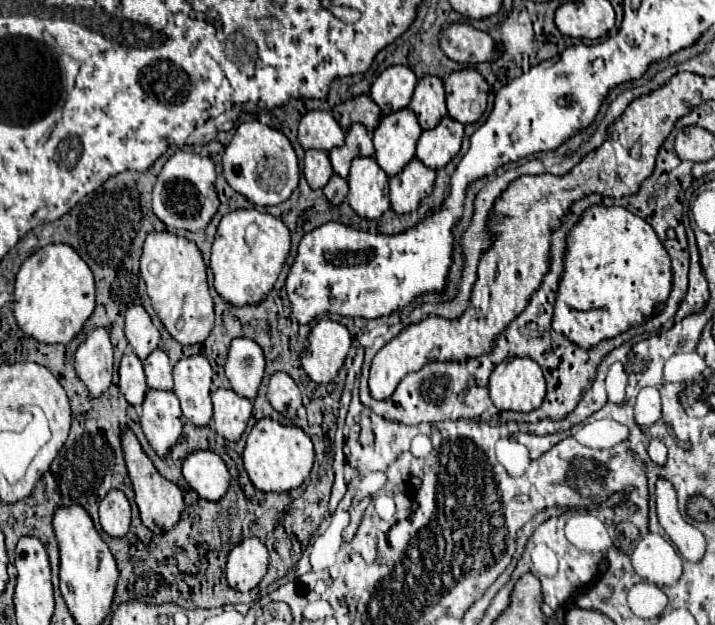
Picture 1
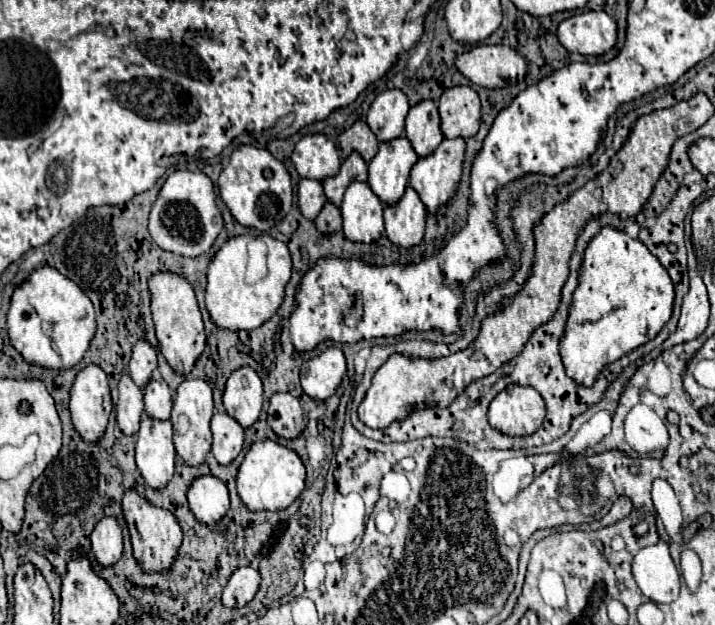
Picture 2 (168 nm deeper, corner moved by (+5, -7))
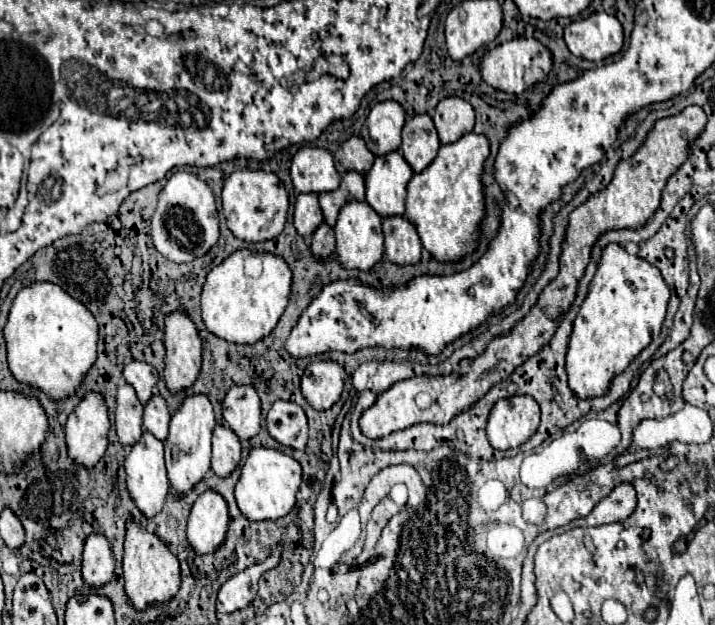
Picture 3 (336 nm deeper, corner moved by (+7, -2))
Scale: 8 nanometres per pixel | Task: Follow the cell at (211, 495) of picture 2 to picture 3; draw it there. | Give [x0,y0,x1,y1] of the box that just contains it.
[187,491,229,555]

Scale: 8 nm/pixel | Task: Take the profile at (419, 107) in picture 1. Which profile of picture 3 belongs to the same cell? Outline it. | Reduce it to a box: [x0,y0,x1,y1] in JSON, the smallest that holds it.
[403,115,439,173]

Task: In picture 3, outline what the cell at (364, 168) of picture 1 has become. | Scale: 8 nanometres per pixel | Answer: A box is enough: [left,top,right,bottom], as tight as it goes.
[335,201,383,271]

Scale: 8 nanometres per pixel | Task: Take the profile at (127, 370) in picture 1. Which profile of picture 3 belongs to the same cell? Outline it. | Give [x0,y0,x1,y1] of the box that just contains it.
[115,385,143,447]

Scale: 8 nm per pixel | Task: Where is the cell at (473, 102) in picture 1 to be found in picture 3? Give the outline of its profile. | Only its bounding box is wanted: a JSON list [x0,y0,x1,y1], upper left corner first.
[433,97,475,145]

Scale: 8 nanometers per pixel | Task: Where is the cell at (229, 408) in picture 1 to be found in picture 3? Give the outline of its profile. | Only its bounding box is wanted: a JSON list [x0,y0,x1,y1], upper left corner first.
[211,425,241,477]

